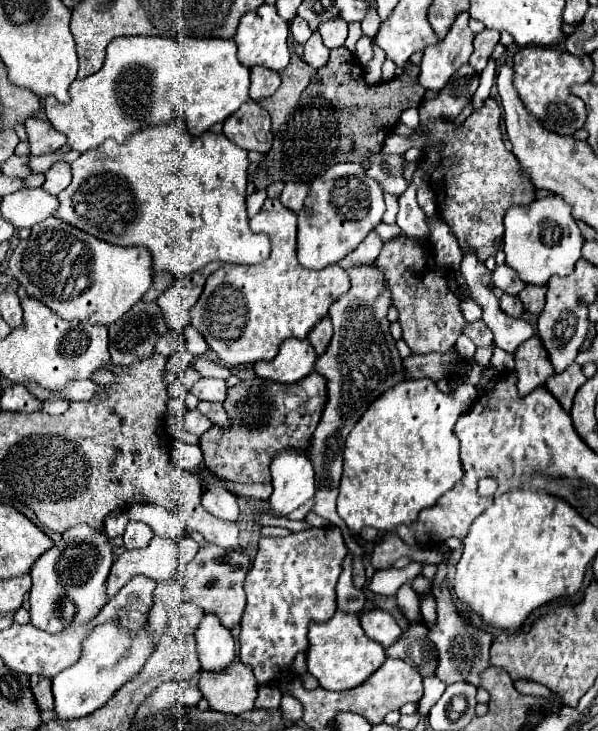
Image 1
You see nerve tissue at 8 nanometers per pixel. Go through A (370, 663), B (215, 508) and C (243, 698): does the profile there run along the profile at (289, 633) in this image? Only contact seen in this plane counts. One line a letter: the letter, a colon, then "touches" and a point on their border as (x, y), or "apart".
A: touches (317, 621)
B: apart
C: touches (249, 667)

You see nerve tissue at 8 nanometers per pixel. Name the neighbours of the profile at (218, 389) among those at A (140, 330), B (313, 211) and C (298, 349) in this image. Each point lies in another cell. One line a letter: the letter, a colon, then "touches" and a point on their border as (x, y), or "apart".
A: apart
B: apart
C: apart

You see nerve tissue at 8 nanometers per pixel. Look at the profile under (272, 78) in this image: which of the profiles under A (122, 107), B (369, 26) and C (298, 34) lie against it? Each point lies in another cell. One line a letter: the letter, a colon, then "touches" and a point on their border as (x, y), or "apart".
A: touches (249, 84)
B: apart
C: apart

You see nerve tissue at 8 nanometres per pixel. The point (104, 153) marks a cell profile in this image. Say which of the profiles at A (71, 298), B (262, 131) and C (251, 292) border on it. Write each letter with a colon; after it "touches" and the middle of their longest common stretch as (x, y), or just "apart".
A: touches (106, 241)
B: touches (234, 142)
C: touches (259, 262)

